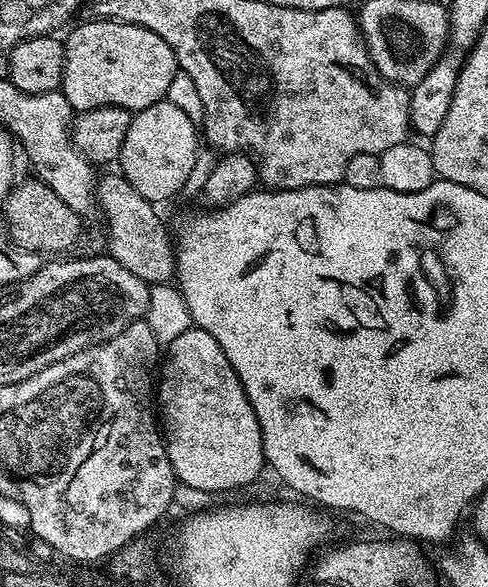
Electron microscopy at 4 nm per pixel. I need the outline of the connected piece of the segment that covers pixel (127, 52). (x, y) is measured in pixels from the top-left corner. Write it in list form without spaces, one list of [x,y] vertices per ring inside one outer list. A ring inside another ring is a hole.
[[[85,20],[70,32],[65,43],[65,71],[60,91],[73,105],[74,111],[94,110],[104,106],[118,106],[130,112],[147,108],[151,104],[162,101],[171,88],[171,80],[179,72],[175,52],[155,32],[142,26],[126,22],[99,22]]]

